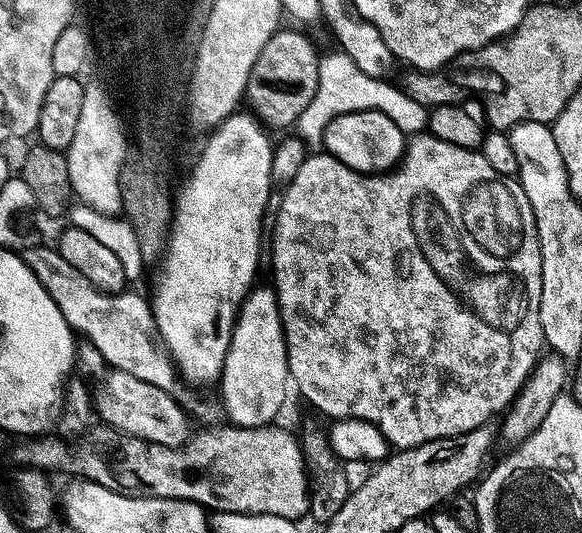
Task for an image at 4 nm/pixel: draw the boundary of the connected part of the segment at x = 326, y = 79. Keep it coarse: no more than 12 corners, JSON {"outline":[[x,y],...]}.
{"outline":[[342,51],[321,59],[319,87],[295,131],[310,154],[329,123],[375,110],[408,137],[430,110],[373,79]]}

